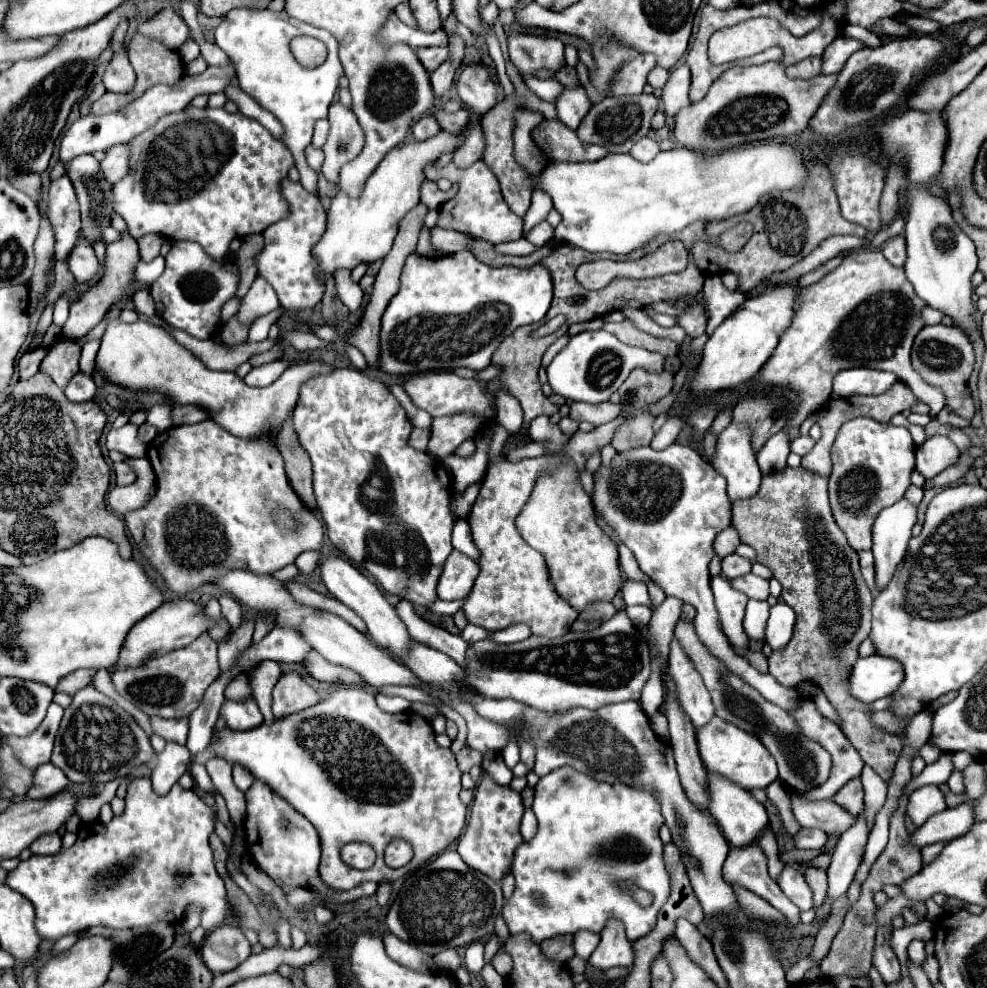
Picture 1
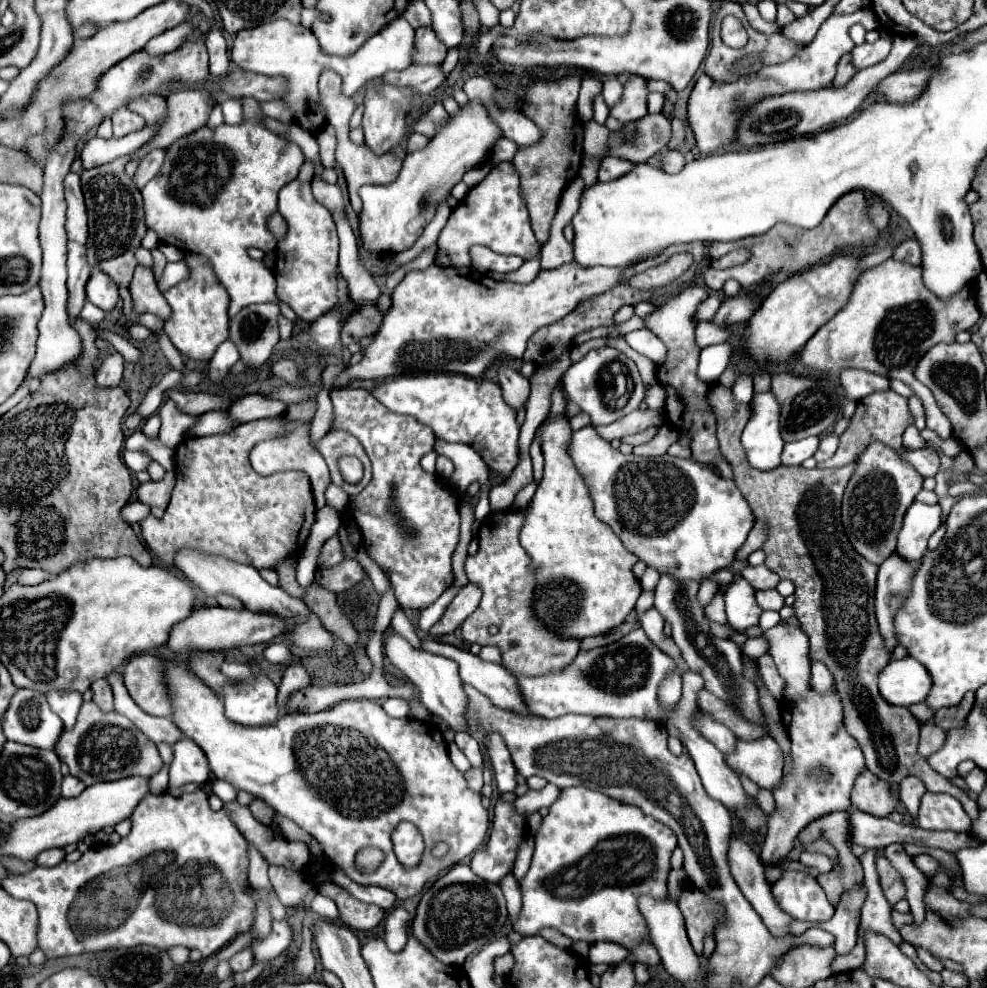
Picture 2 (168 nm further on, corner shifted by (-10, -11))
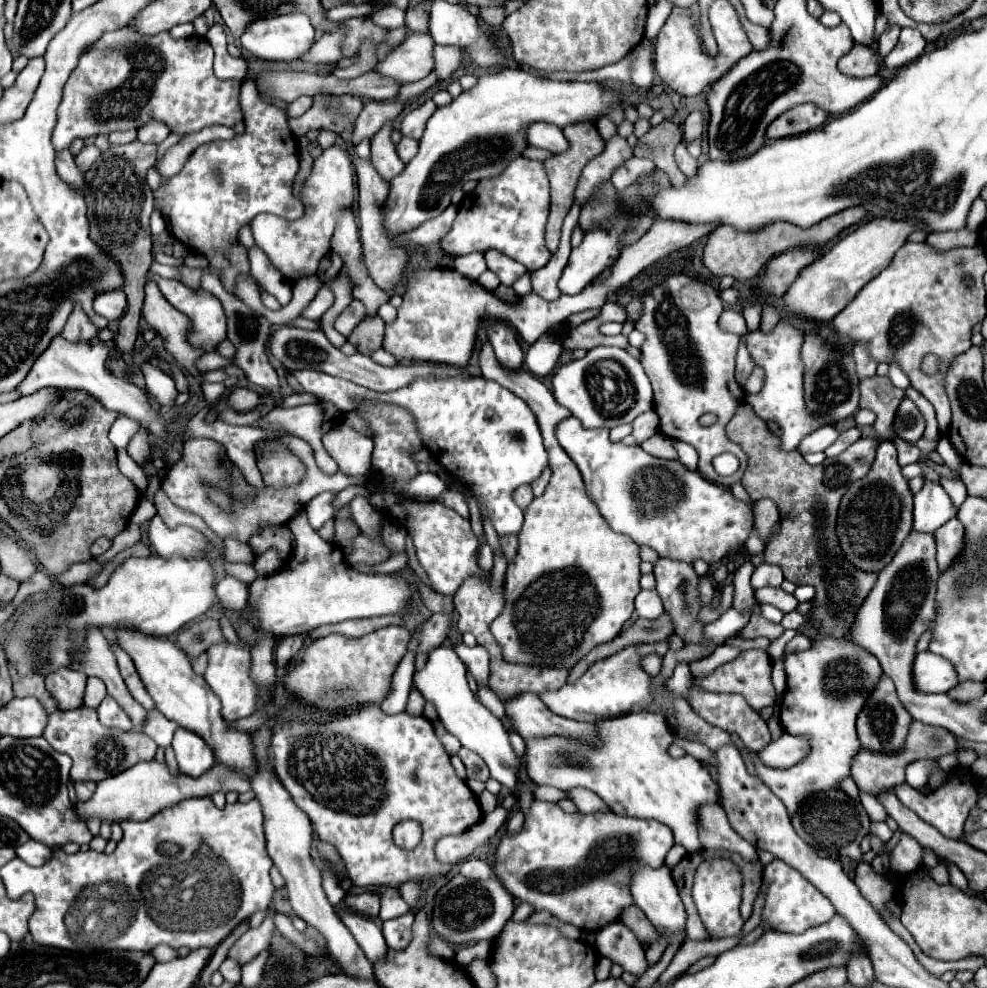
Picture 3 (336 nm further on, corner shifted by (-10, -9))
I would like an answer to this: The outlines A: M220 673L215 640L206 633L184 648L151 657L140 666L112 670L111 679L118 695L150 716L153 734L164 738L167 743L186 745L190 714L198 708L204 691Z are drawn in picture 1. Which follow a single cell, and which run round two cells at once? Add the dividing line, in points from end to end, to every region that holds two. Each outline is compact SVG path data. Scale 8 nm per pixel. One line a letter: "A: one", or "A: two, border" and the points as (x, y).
A: two, border (150, 717), (152, 715), (166, 718), (188, 717)

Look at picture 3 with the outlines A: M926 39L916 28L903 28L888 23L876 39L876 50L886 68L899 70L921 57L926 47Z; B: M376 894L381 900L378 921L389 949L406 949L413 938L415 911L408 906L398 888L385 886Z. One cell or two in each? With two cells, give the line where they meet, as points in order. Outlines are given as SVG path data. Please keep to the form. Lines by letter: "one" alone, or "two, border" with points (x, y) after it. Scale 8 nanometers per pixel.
A: two, border (903, 28), (895, 45), (882, 59)
B: two, border (411, 910), (396, 916), (381, 923)

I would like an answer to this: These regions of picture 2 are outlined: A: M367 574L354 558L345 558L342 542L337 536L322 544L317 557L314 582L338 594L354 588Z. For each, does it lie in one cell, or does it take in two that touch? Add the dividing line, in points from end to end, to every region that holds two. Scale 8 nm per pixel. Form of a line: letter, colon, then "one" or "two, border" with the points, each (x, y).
A: two, border (344, 557), (336, 564), (317, 568)

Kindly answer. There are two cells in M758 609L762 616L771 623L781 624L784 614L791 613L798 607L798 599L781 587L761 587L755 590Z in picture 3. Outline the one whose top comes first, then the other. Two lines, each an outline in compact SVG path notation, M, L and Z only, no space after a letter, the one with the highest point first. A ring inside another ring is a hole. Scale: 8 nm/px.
M761 587L755 590L757 604L769 604L780 609L782 613L791 613L798 607L798 599L781 587Z
M759 604L757 608L767 621L781 624L781 619L783 619L784 613L782 613L780 609L769 604Z

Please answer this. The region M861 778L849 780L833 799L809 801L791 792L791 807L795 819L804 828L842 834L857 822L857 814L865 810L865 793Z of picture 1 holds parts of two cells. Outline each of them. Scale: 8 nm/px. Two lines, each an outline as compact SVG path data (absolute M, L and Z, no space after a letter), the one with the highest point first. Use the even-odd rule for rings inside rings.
M858 776L852 778L833 796L836 804L854 815L865 810L865 793L860 779Z
M791 792L791 807L795 819L804 828L842 834L857 822L857 815L848 812L833 799L809 801L803 795Z

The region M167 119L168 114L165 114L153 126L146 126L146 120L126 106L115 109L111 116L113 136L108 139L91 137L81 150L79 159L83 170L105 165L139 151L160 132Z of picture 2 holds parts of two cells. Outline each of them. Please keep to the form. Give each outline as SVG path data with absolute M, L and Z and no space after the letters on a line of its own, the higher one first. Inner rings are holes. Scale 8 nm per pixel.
M120 107L113 111L111 116L111 125L113 128L113 137L122 138L134 131L142 130L146 126L146 120L138 113L133 113L130 109Z
M165 114L158 118L153 126L145 126L142 130L134 131L129 135L124 135L122 138L113 136L108 139L98 136L91 137L79 155L83 170L105 165L115 161L115 159L130 156L134 152L139 151L141 147L148 144L160 132L167 119L168 114Z

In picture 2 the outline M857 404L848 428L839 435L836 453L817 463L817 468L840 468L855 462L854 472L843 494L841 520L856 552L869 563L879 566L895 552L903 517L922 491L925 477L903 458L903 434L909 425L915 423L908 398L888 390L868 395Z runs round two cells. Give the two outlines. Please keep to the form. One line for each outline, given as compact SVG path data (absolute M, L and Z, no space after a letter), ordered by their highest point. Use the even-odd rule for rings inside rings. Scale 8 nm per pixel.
M893 390L868 395L857 401L854 416L849 419L848 428L839 435L839 445L834 456L826 461L817 463L817 468L831 469L844 467L855 462L855 459L866 448L868 443L877 440L894 449L902 449L905 429L914 422L914 415L910 413L908 398Z
M873 440L859 453L843 494L841 520L848 540L862 558L879 566L895 552L903 517L922 491L924 479L904 460L902 449Z

